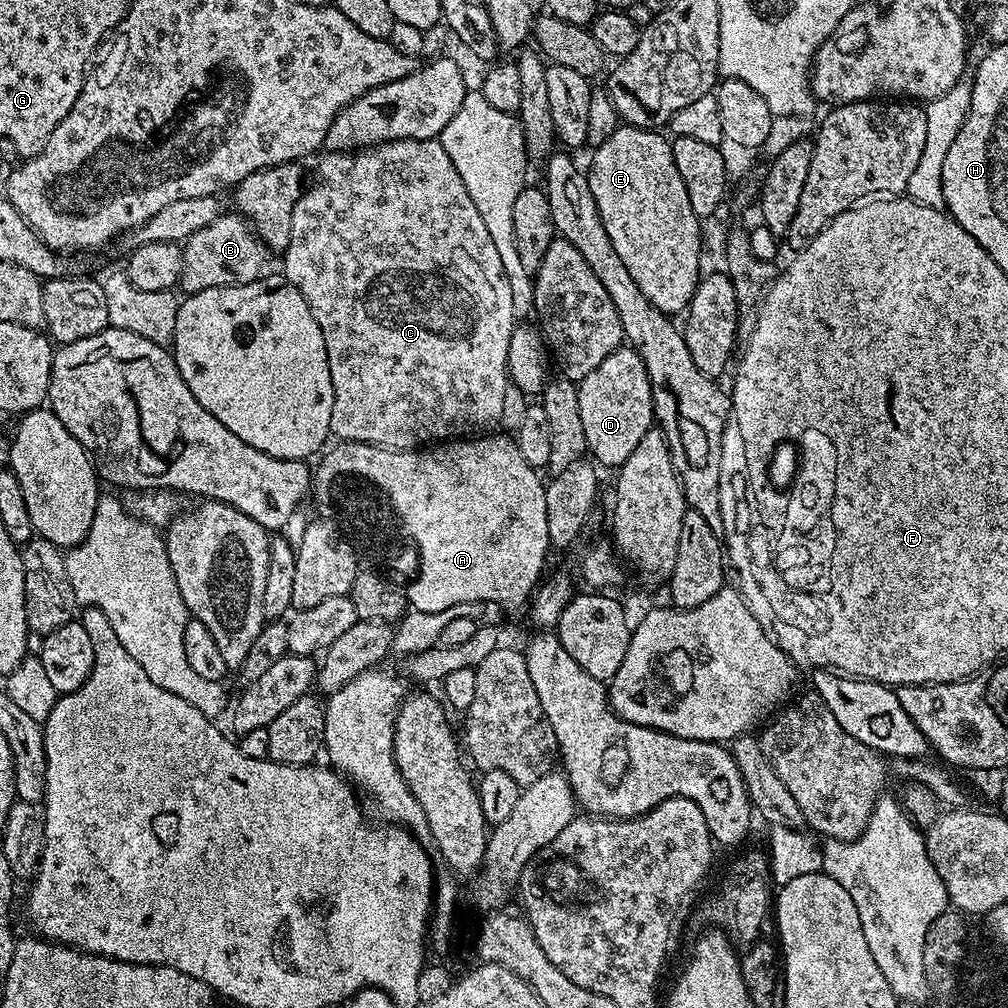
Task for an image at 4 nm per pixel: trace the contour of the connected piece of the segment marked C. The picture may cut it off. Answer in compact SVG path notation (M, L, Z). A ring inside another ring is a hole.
M434 139L396 140L392 144L361 151L351 158L340 154L325 157L320 164L320 184L314 185L309 192L307 189L294 206L288 246L282 253L282 276L299 290L302 298L306 298L326 342L326 358L334 386L331 435L340 442L349 440L379 448L416 450L429 442L452 442L457 438L475 438L487 433L491 424L499 422L504 412L504 399L510 391L507 347L514 327L512 291L494 242L490 242L490 234L474 202L470 202L470 194L454 170L450 156L439 139Z

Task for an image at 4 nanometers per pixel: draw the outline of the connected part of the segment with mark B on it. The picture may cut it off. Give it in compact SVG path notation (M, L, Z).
M221 214L210 226L202 226L183 241L180 253L178 288L181 293L191 294L207 288L230 284L249 284L257 279L264 268L266 249L255 231L239 215Z

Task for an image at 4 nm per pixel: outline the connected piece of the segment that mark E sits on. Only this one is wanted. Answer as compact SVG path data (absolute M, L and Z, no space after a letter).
M635 126L617 127L606 142L595 149L592 156L592 169L587 169L590 194L598 206L602 226L614 246L614 254L622 258L622 266L634 280L638 290L659 312L673 314L683 313L687 309L696 283L700 281L700 224L701 217L694 214L690 206L690 194L686 194L686 182L674 166L672 145L667 135L659 136L659 131Z

